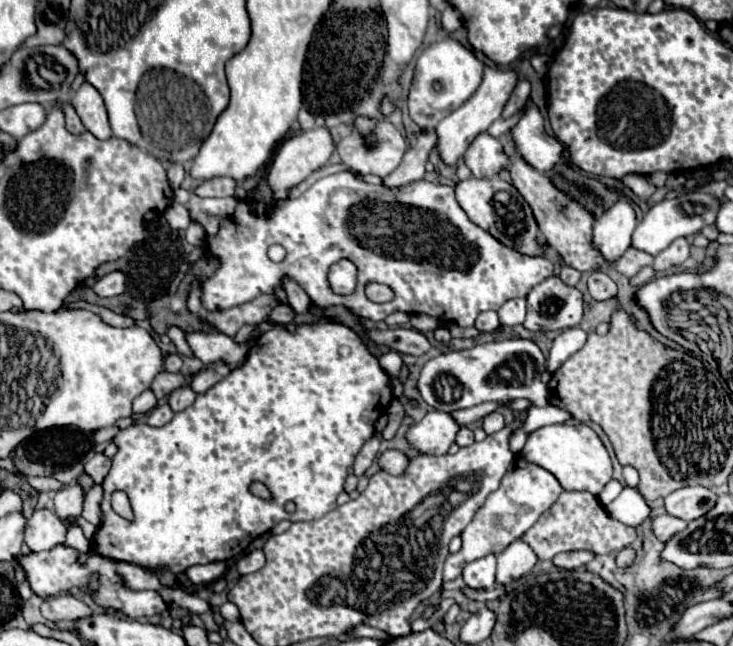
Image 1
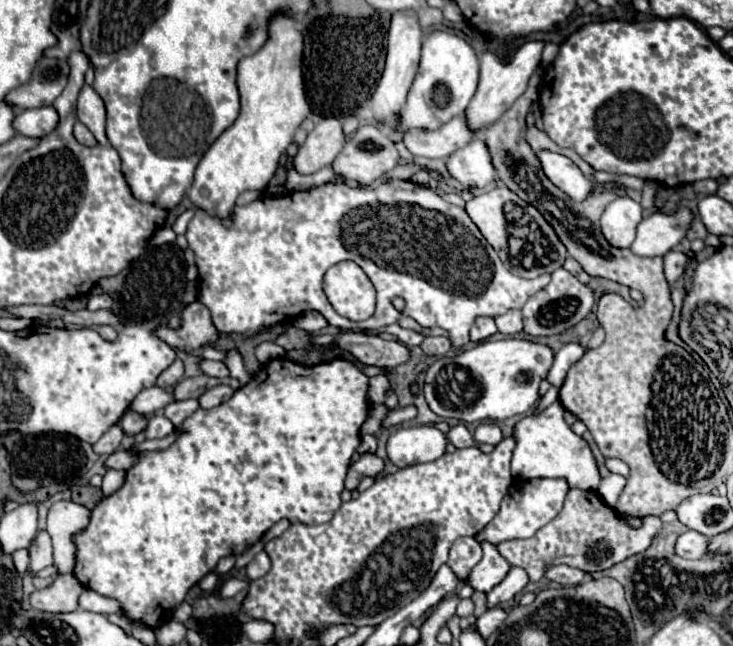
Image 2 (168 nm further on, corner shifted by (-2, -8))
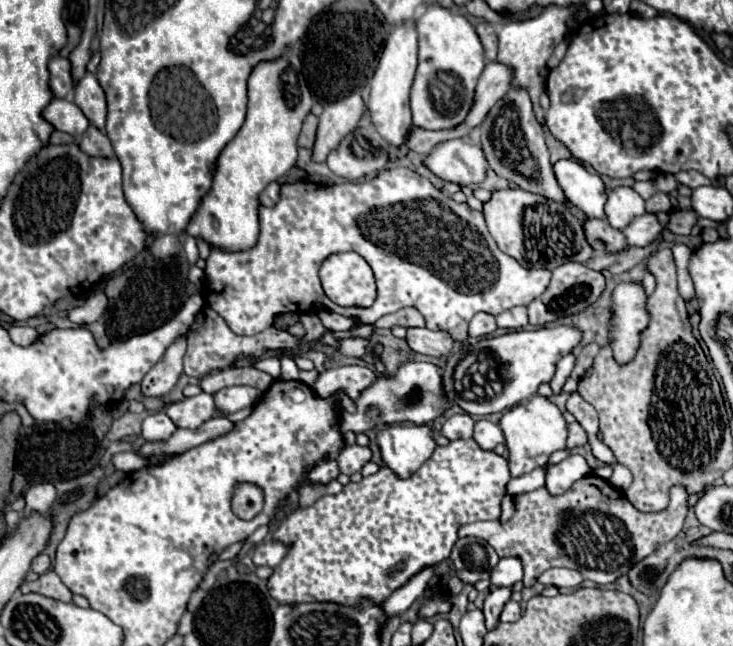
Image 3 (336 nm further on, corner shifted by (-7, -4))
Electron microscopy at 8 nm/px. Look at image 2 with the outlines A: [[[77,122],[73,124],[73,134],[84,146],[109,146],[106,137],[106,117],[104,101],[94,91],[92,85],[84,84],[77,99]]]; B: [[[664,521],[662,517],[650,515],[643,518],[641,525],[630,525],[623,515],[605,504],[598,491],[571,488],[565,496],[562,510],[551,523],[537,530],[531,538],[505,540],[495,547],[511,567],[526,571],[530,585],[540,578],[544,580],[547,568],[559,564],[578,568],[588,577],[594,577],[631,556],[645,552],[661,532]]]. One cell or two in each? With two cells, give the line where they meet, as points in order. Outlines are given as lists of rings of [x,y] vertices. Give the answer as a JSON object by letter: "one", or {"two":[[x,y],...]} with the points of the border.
{"A":{"two":[[77,121],[91,133],[98,144]]},"B":"one"}

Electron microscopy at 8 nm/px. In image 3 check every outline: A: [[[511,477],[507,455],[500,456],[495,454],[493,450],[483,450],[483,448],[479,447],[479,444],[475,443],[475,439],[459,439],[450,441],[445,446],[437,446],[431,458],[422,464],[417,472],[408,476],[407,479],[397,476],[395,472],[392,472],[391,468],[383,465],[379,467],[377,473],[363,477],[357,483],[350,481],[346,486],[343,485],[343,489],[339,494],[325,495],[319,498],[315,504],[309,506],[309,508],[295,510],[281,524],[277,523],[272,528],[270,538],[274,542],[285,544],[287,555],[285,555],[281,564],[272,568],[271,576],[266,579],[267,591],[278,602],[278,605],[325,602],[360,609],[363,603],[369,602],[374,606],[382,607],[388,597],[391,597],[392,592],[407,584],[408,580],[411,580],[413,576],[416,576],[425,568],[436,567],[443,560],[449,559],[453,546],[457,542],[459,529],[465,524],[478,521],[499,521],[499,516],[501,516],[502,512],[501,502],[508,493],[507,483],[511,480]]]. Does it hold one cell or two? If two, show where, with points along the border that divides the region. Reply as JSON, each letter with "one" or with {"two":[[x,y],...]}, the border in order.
{"A":"one"}

